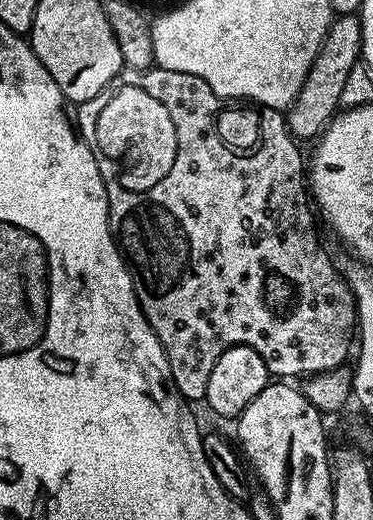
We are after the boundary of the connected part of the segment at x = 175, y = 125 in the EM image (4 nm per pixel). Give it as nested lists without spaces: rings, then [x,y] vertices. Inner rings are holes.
[[[155,65],[145,71],[123,69],[118,76],[112,77],[112,81],[107,87],[100,89],[100,93],[96,93],[96,97],[81,104],[77,111],[77,130],[88,145],[90,152],[96,157],[102,180],[106,186],[106,196],[110,206],[110,231],[114,235],[114,242],[117,243],[118,250],[122,253],[122,260],[125,261],[128,273],[132,277],[134,292],[138,303],[142,306],[144,317],[148,321],[148,325],[152,325],[152,329],[168,357],[170,380],[174,382],[183,399],[187,401],[205,400],[208,373],[212,373],[212,365],[216,365],[220,353],[224,353],[236,345],[256,349],[256,353],[260,353],[260,357],[264,357],[266,368],[274,377],[290,377],[286,375],[309,377],[320,371],[341,368],[345,364],[342,362],[345,361],[349,351],[351,354],[352,336],[356,331],[354,295],[350,292],[350,286],[347,285],[346,280],[339,273],[335,260],[333,258],[330,260],[326,256],[325,249],[318,244],[318,235],[314,232],[314,219],[310,216],[309,209],[306,208],[308,195],[304,190],[304,155],[298,152],[299,144],[290,134],[290,129],[286,126],[286,116],[281,110],[257,105],[235,105],[233,102],[221,99],[200,77],[179,71],[169,71]],[[118,83],[126,87],[140,85],[140,89],[148,89],[152,95],[156,95],[156,99],[164,105],[164,109],[168,111],[168,115],[172,119],[172,131],[174,131],[172,162],[165,164],[166,172],[151,187],[142,187],[139,191],[133,191],[121,175],[128,169],[127,162],[122,159],[122,151],[128,151],[128,141],[132,141],[132,133],[124,134],[122,127],[124,129],[132,128],[134,113],[140,113],[140,117],[150,117],[148,113],[150,113],[152,101],[114,101],[116,105],[110,105],[112,97],[114,97],[112,93],[116,91]]]

